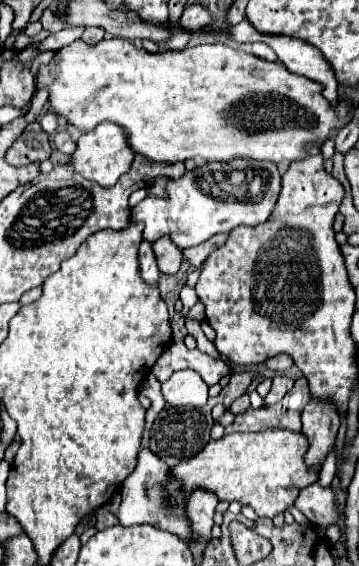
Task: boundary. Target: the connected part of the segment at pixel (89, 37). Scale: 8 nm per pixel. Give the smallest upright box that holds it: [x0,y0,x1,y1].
[81,27,105,45]

